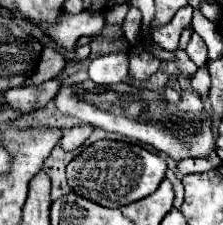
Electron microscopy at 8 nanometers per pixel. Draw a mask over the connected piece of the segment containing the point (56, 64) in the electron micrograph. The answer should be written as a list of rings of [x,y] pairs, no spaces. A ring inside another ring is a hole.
[[[45,47],[41,61],[39,61],[39,67],[37,67],[37,77],[33,77],[33,81],[25,81],[25,85],[37,85],[47,79],[53,79],[55,75],[59,75],[63,71],[65,63],[67,63],[65,57],[57,49]]]

